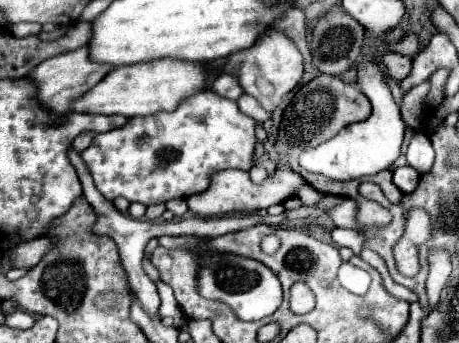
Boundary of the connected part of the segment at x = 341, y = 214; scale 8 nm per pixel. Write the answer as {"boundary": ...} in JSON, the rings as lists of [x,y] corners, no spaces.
{"boundary":[[[342,197],[342,203],[338,203],[338,205],[332,207],[332,209],[326,209],[326,213],[330,215],[330,219],[334,221],[336,227],[350,227],[350,229],[352,229],[352,227],[358,227],[354,215],[350,215],[350,211],[352,211],[350,201],[354,201],[354,199]]]}

